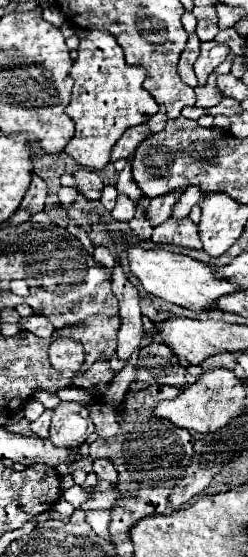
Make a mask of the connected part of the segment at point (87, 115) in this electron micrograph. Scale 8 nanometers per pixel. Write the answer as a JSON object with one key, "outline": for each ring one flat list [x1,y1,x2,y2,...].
{"outline":[[88,31,80,39,78,59,70,69,74,79,72,101,66,105,66,115,76,123,76,135,64,147,80,165,94,171,102,169,110,161,110,149,128,127,146,123,156,111,158,103,142,87,146,69,140,65,126,65,122,47,108,31]]}

